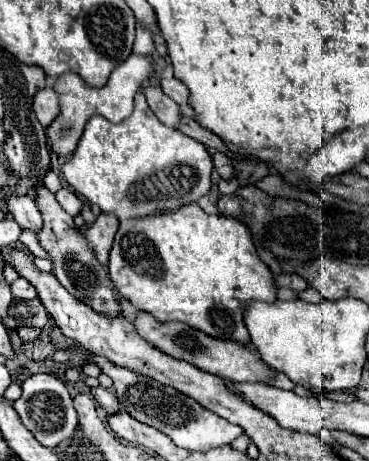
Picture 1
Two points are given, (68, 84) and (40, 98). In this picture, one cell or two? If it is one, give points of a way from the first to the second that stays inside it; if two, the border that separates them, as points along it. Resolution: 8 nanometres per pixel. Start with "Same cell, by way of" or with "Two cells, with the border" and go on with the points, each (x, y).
Two cells, with the border (45, 129), (60, 115), (59, 96), (56, 90), (54, 90), (52, 83)

